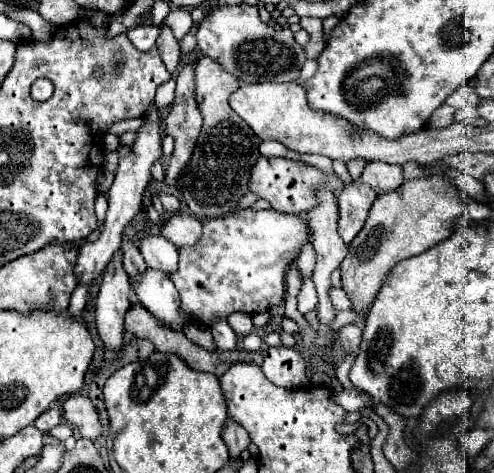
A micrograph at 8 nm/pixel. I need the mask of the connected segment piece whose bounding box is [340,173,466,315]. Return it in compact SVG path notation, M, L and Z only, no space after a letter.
M440 173L428 179L414 179L402 183L400 189L380 195L368 213L366 225L348 247L342 269L342 289L352 301L352 311L366 315L386 283L392 267L412 255L420 255L432 245L452 235L456 219L466 213L466 205L460 201L456 185Z

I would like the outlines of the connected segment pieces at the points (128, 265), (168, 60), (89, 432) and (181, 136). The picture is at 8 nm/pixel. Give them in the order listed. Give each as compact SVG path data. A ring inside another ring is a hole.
M122 239L122 251L124 251L124 269L130 277L148 269L148 265L144 263L138 247L130 239Z
M160 25L164 31L160 33L160 37L158 37L158 41L156 41L156 45L158 45L158 49L160 49L160 55L162 55L162 61L164 61L164 65L168 67L168 71L170 71L170 75L174 75L174 71L178 69L178 57L179 57L179 43L174 35L170 27L166 27L166 25Z
M74 393L62 401L64 419L74 425L84 439L98 439L102 433L102 425L98 419L98 411L86 395Z
M188 61L176 77L176 99L164 117L164 135L174 139L174 153L170 157L166 181L176 187L180 173L192 157L196 137L202 127L202 115L194 99L194 67Z

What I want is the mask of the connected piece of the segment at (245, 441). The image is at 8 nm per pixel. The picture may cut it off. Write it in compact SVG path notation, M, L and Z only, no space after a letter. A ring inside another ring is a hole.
M232 417L226 419L222 437L230 449L230 457L240 457L240 453L250 445L250 437L248 437L246 429L240 423L236 423Z

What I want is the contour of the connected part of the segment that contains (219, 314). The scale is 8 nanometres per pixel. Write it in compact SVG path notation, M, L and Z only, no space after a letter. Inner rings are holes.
M238 209L226 217L214 217L204 221L200 241L192 247L178 247L178 269L176 273L168 275L180 293L180 311L188 313L188 317L192 317L194 323L208 327L214 317L226 319L234 311L254 315L276 307L284 299L284 277L288 265L300 255L300 249L306 241L310 241L306 221L298 215L278 213L274 209Z

